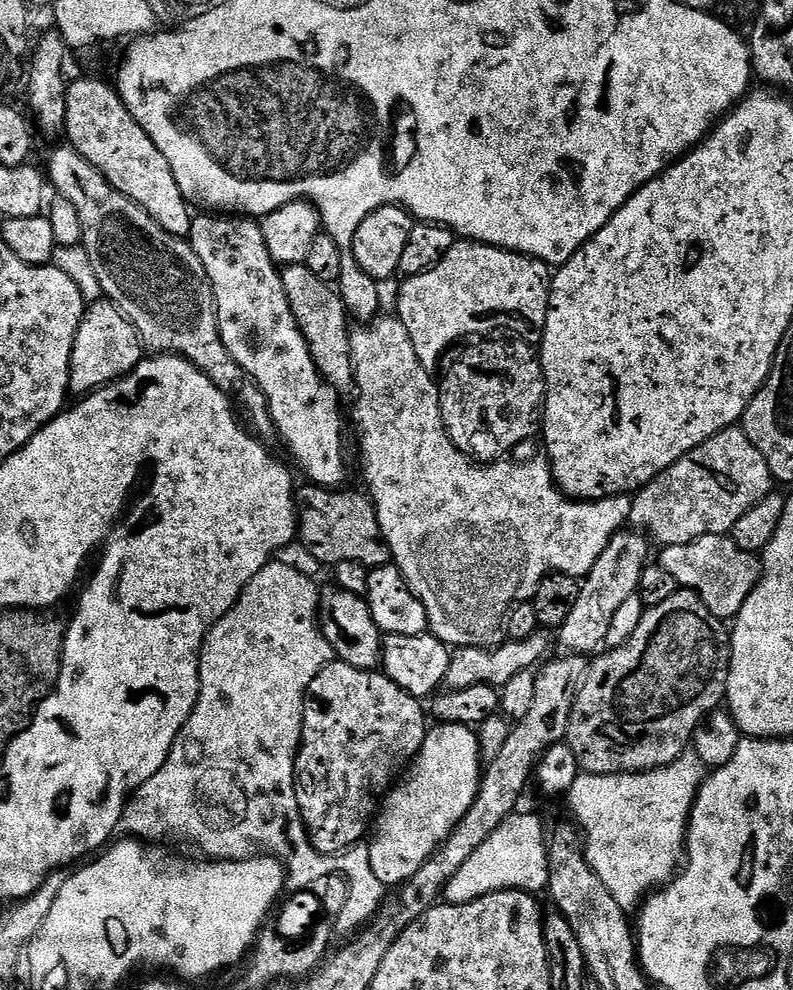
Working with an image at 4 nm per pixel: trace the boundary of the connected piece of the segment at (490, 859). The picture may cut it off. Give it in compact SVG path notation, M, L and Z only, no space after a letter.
M514 814L470 854L470 858L462 865L462 870L450 878L446 886L442 900L449 906L457 904L469 904L474 902L479 896L491 897L492 892L508 892L511 888L521 888L524 892L541 892L543 893L548 887L548 846L546 843L546 832L544 836L544 824L536 816L520 816Z

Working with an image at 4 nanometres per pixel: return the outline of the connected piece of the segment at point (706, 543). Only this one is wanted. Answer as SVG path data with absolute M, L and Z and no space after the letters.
M727 535L703 536L689 544L667 546L658 556L658 563L676 579L681 589L691 590L702 598L702 602L720 620L731 622L742 610L746 598L760 581L760 564L751 552L742 550Z

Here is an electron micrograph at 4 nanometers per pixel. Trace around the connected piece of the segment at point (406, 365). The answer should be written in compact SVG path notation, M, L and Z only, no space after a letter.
M380 314L357 327L349 338L349 346L352 351L353 366L355 368L356 392L356 420L360 423L360 456L364 459L364 480L368 483L367 491L370 499L376 506L376 517L380 523L380 529L384 540L388 543L390 560L394 567L403 575L404 580L410 586L410 590L420 599L422 606L426 606L428 626L431 635L440 639L443 644L458 648L492 648L499 645L502 633L506 628L509 612L518 604L531 601L536 593L536 587L542 582L542 578L549 572L561 572L567 576L583 578L589 570L598 562L602 550L629 523L632 515L633 497L607 496L601 500L573 500L565 496L556 487L556 480L552 477L552 467L547 459L528 460L525 464L508 464L509 462L473 462L469 456L462 454L454 446L454 442L448 437L448 431L444 429L444 419L440 409L440 389L437 381L432 381L433 373L418 362L418 354L414 354L414 346L410 342L410 334L406 334L406 326L392 314L385 316Z

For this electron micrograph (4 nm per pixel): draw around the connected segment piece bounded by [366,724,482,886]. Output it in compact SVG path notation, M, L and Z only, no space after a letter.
M467 724L429 727L422 750L384 797L366 844L377 885L404 885L435 854L458 822L466 818L470 806L474 806L482 763L480 740L472 732L475 731Z

